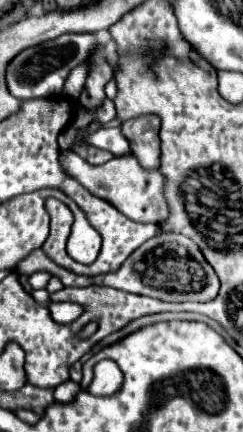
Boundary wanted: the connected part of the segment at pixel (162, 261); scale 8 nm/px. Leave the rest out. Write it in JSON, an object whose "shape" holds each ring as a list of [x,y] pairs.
{"shape":[[[162,233],[158,237],[148,239],[144,245],[140,245],[124,263],[118,271],[104,273],[104,275],[76,275],[60,265],[56,265],[42,249],[32,251],[24,261],[18,263],[18,271],[22,275],[32,275],[36,271],[48,271],[50,275],[56,275],[64,287],[88,287],[88,285],[106,285],[114,287],[120,291],[136,293],[136,295],[148,295],[152,299],[160,301],[210,301],[218,295],[220,283],[210,267],[210,263],[204,259],[200,253],[198,245],[184,237],[184,235],[174,235],[174,233]]]}

